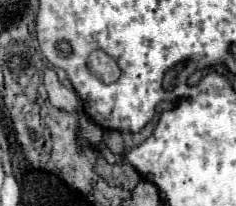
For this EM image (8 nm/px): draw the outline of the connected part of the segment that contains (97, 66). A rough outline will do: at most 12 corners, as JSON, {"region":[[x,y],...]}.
{"region":[[103,50],[91,52],[89,72],[105,84],[121,76],[115,60]]}

